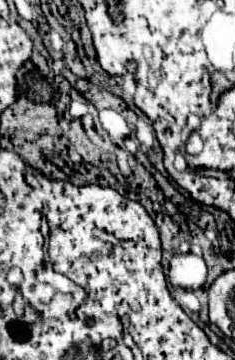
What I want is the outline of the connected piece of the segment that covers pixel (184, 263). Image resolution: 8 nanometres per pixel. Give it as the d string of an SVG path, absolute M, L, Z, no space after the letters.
M180 254L170 262L170 282L176 288L196 290L206 280L206 264L202 256L196 254Z

